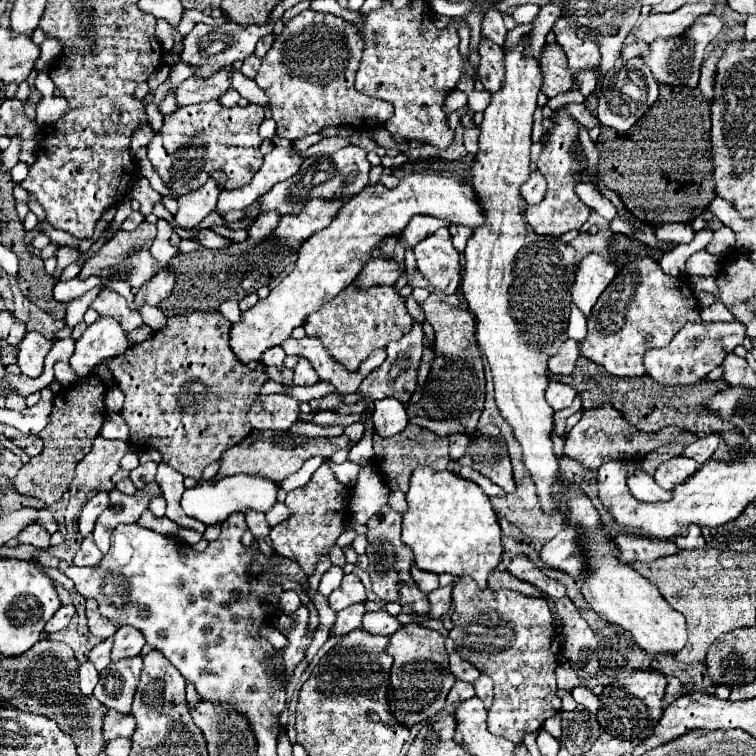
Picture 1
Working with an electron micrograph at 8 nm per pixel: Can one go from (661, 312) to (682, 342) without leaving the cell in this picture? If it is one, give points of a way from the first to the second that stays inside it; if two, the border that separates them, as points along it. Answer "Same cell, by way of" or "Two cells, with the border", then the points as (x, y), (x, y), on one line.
Two cells, with the border (645, 375), (642, 358), (647, 347), (666, 347), (685, 323), (703, 322)

